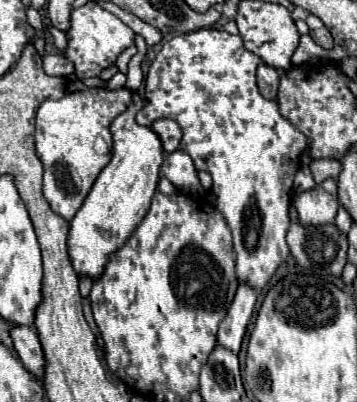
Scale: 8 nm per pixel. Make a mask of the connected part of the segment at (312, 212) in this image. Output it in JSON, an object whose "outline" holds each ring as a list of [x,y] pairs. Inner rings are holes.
{"outline":[[[326,179],[322,185],[316,185],[310,191],[304,191],[294,197],[294,207],[298,209],[300,221],[304,225],[326,225],[334,223],[338,203],[336,179]]]}

